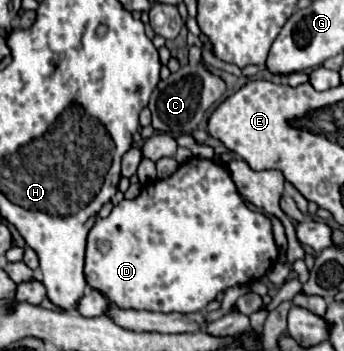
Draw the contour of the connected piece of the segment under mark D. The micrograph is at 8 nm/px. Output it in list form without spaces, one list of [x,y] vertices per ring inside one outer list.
[[[192,157],[188,159],[186,163],[182,163],[178,167],[176,173],[172,173],[170,177],[166,179],[158,179],[154,183],[150,183],[148,187],[142,189],[142,193],[134,199],[124,199],[120,201],[112,213],[106,217],[106,219],[96,219],[94,227],[90,229],[88,233],[88,245],[86,245],[86,267],[84,267],[84,273],[86,273],[86,281],[90,287],[102,291],[116,307],[120,309],[136,309],[136,311],[158,311],[158,313],[194,313],[194,311],[202,311],[206,309],[206,305],[216,299],[216,295],[228,287],[234,287],[234,285],[248,285],[252,281],[256,281],[258,277],[266,275],[266,271],[276,263],[278,259],[278,247],[274,243],[274,237],[272,237],[272,225],[270,225],[270,219],[264,217],[260,211],[252,209],[246,205],[246,201],[240,197],[234,181],[230,179],[228,171],[210,161],[210,159],[202,159],[202,157]]]

